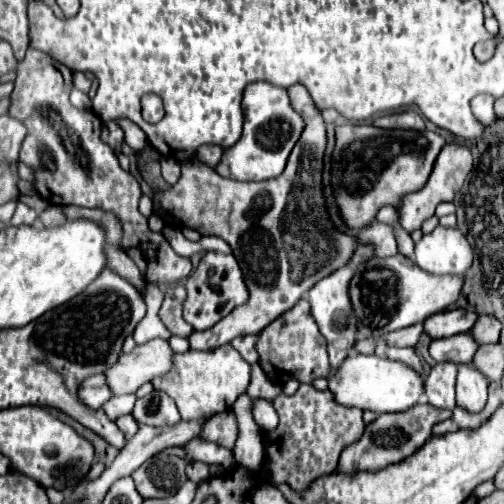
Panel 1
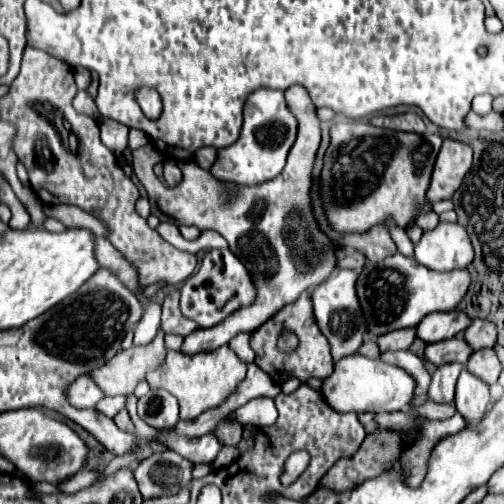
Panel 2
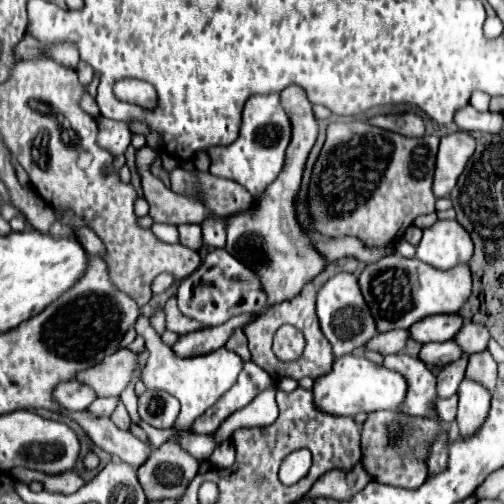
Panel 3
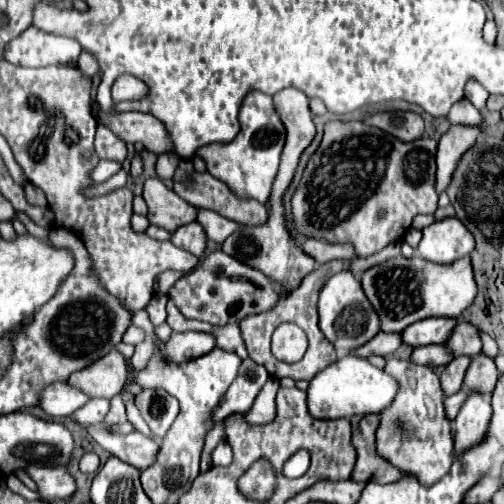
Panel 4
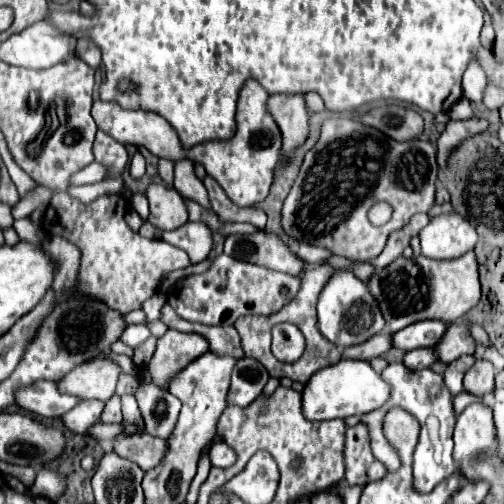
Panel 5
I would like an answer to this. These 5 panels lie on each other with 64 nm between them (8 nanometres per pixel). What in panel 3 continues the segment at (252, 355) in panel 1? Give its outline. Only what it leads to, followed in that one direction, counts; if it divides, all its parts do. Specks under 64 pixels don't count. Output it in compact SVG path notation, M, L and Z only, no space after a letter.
M236 330L228 342L226 342L226 348L236 352L244 362L248 362L252 356L250 356L250 350L248 350L248 340L246 340L246 334L242 330Z

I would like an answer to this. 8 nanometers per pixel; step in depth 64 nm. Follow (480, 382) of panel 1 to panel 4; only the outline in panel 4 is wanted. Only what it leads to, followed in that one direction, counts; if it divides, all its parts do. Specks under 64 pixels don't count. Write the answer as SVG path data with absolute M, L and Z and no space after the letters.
M468 390L468 398L464 400L458 416L456 416L456 442L454 450L464 452L480 440L480 436L488 430L488 420L492 416L490 402L478 390Z

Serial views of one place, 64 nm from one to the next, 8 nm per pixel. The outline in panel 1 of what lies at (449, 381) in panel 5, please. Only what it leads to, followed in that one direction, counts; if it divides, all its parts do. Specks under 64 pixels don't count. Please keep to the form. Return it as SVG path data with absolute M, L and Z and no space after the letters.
M454 362L436 364L426 378L428 404L442 410L454 410L456 408L454 384L456 384L456 364Z

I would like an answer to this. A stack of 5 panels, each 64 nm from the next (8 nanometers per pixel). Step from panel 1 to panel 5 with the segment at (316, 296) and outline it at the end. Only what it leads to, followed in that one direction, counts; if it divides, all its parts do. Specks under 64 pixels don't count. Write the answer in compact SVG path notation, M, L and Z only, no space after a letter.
M344 270L334 274L320 292L318 328L330 342L344 350L348 346L362 344L368 338L380 334L384 330L384 318L380 316L380 308L376 308L376 300L372 300L366 284L352 272Z

